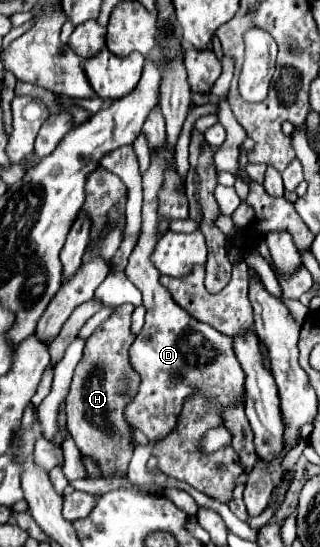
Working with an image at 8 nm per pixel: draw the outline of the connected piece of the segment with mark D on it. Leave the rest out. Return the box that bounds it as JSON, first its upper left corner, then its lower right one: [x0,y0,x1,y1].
[125,153,245,455]

